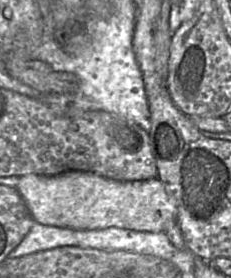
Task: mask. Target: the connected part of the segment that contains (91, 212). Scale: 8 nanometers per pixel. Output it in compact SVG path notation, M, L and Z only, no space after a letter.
M71 170L51 176L22 175L16 189L34 221L48 226L78 230L118 227L165 232L177 217L176 206L157 177L140 181L118 181L91 172Z

